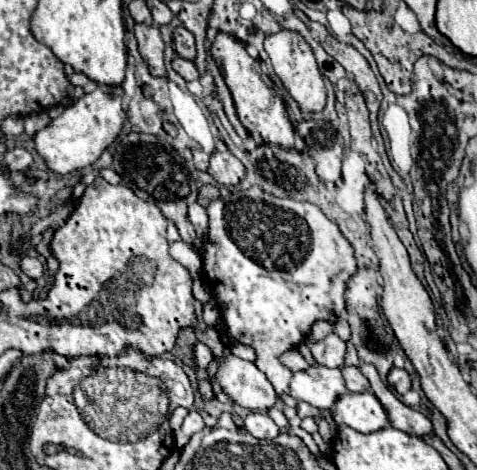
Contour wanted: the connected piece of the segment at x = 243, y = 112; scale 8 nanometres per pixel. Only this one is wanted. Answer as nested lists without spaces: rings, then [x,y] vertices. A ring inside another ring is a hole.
[[[218,33],[214,43],[212,43],[210,53],[212,53],[212,59],[216,61],[218,69],[222,71],[222,77],[224,77],[228,89],[230,89],[230,95],[234,99],[234,107],[236,107],[240,123],[250,133],[258,131],[260,137],[270,145],[280,145],[284,149],[294,149],[294,129],[292,129],[292,123],[288,121],[284,101],[282,101],[282,97],[278,97],[274,93],[274,89],[270,89],[260,79],[260,75],[254,69],[254,59],[248,55],[244,43],[234,39],[228,33]]]

